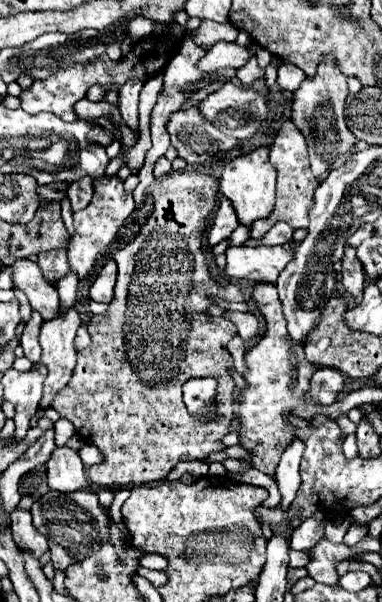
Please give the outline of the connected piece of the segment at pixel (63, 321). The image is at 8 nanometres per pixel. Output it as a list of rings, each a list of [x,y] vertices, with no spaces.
[[[71,306],[65,314],[59,314],[57,318],[43,322],[41,326],[39,344],[43,348],[43,356],[41,362],[35,366],[45,366],[49,370],[41,406],[39,406],[41,410],[51,408],[55,394],[63,390],[71,380],[75,368],[75,354],[77,354],[73,348],[73,338],[79,326],[81,326],[81,318],[75,306]]]

